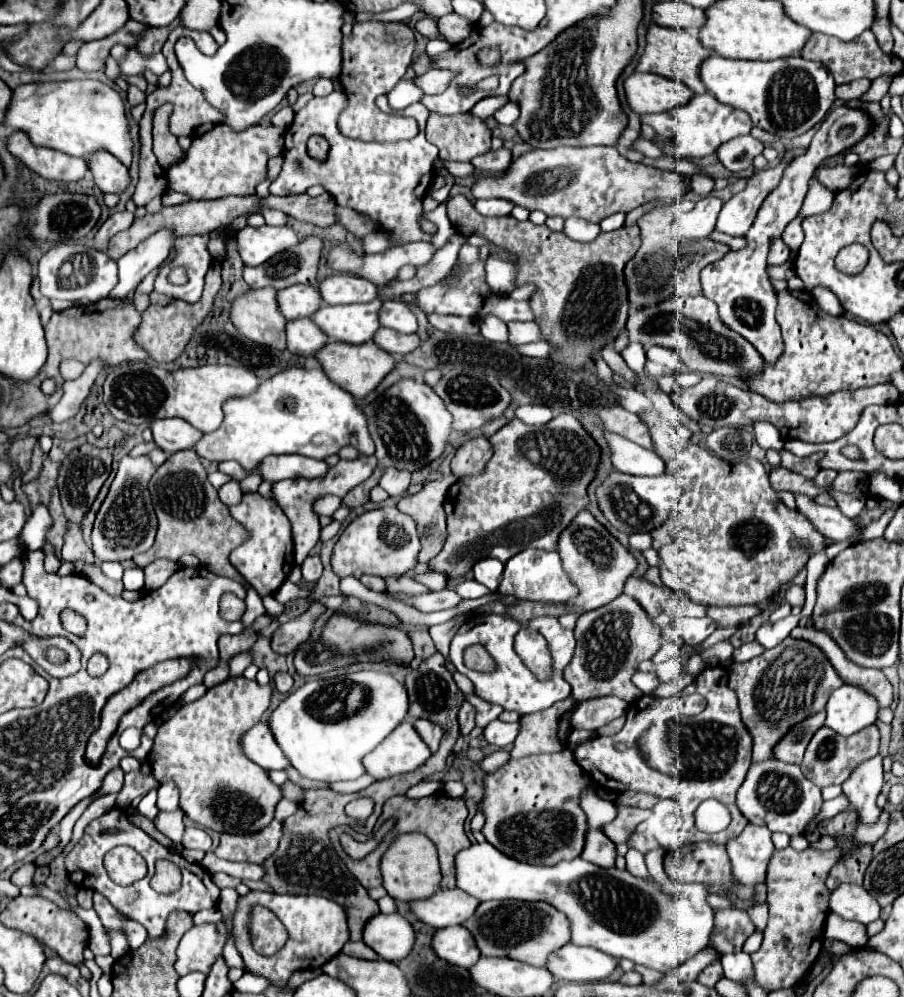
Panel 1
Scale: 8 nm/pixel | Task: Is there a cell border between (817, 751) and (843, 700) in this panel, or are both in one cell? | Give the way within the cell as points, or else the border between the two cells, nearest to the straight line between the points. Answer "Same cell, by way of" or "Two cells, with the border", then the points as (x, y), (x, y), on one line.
Two cells, with the border (824, 724), (841, 735), (849, 736), (859, 732), (863, 727), (868, 727), (875, 723)

